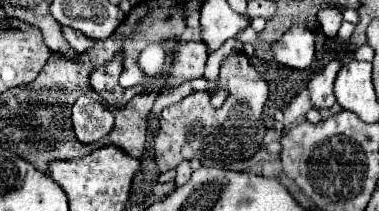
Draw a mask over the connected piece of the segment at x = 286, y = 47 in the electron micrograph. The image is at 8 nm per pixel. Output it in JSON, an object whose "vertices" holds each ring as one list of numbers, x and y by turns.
{"vertices":[[292,27,272,47,274,59,290,69,306,69,314,61,314,33,306,27]]}

